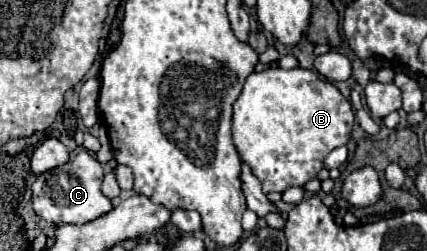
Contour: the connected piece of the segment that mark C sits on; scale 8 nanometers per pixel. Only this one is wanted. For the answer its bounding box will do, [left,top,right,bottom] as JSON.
[31,151,113,225]

